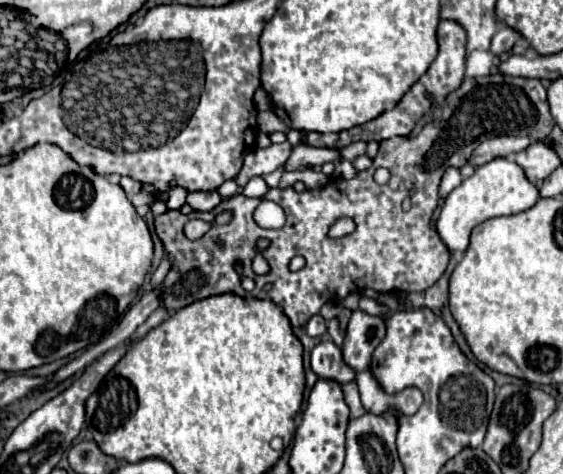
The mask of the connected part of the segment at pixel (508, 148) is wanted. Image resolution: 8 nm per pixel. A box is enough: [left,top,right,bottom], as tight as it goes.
[468,135,532,167]

